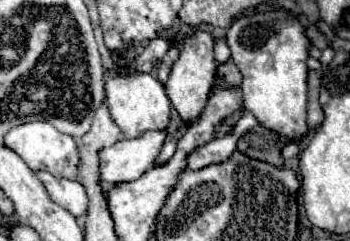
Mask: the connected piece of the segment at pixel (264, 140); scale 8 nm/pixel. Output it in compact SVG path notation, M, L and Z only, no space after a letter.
M254 126L238 140L238 150L244 156L274 164L278 168L284 164L284 158L280 156L282 146L284 146L284 140L280 142L278 134L274 134L272 130L266 130L264 126Z

